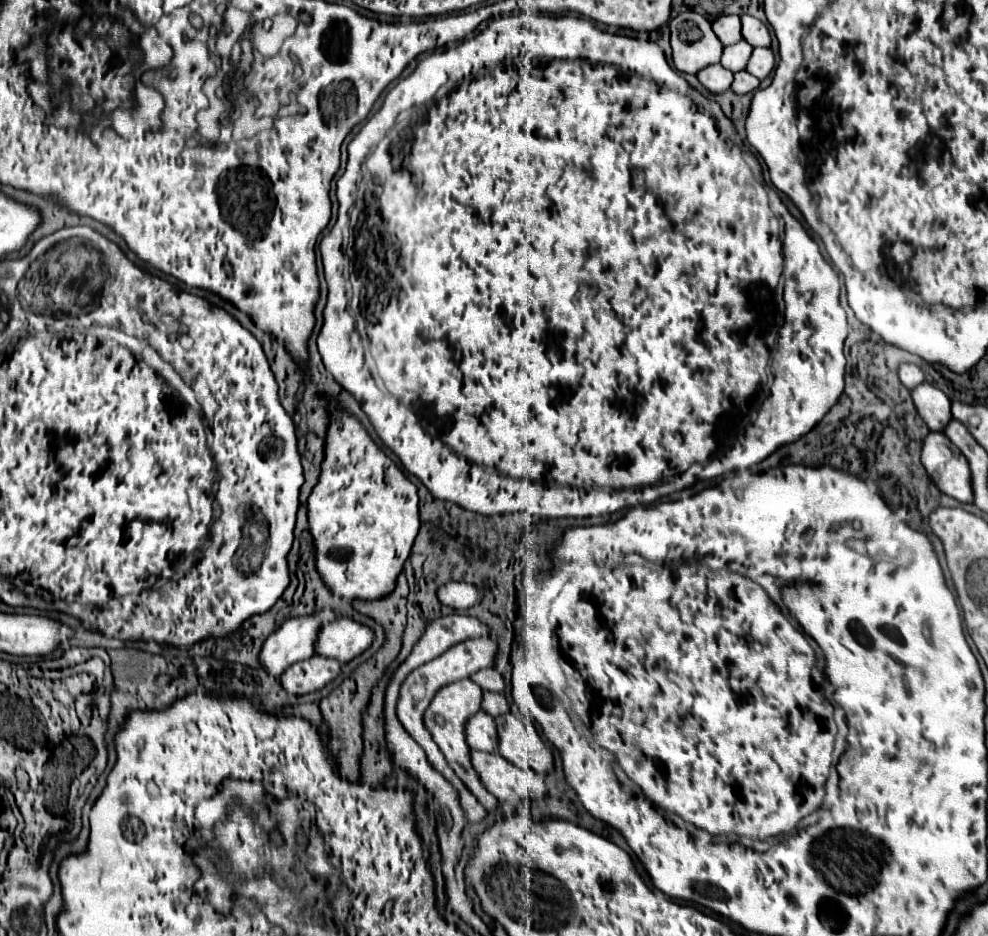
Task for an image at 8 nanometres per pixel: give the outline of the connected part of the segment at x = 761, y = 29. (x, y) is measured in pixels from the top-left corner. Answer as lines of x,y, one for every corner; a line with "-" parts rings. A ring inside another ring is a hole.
742,15
742,37
752,45
752,47
770,47
770,33
762,21
750,15

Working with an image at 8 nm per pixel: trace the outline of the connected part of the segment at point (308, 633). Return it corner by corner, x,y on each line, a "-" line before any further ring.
324,609
308,617
288,619
264,641
258,657
262,669
270,677
280,677
290,665
310,659
314,655
316,633
332,617
336,617
336,613

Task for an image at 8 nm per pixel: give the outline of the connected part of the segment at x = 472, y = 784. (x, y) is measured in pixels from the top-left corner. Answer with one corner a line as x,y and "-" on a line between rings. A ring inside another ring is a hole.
462,679
462,681
456,681
456,683
450,683
446,687
442,687
434,699
430,701
430,707
426,709
426,729
430,731
434,743
438,743
446,763
452,767
452,771
462,779
462,783
466,785
466,789
488,809
488,811
494,811
498,807
498,799
494,795
490,795
484,785
480,783
476,771
470,767
470,749
466,745
466,737
464,737
464,725
466,721
470,719
470,715
478,713
480,711
480,701
482,701
482,689
470,681
470,679

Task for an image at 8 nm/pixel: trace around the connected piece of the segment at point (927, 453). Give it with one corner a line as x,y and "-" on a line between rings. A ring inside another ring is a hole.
928,433
922,443
922,465
932,483
960,503
972,501
972,481
966,457
954,447
946,435

